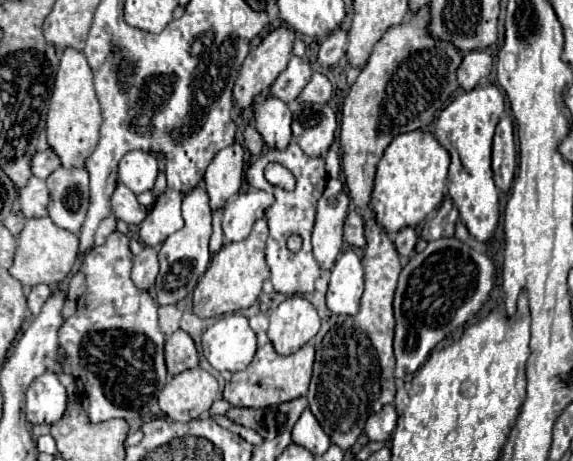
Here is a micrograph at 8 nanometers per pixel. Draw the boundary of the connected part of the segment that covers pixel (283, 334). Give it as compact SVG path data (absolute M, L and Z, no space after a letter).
M291 296L269 316L267 336L277 354L293 354L319 332L315 306L303 296Z

